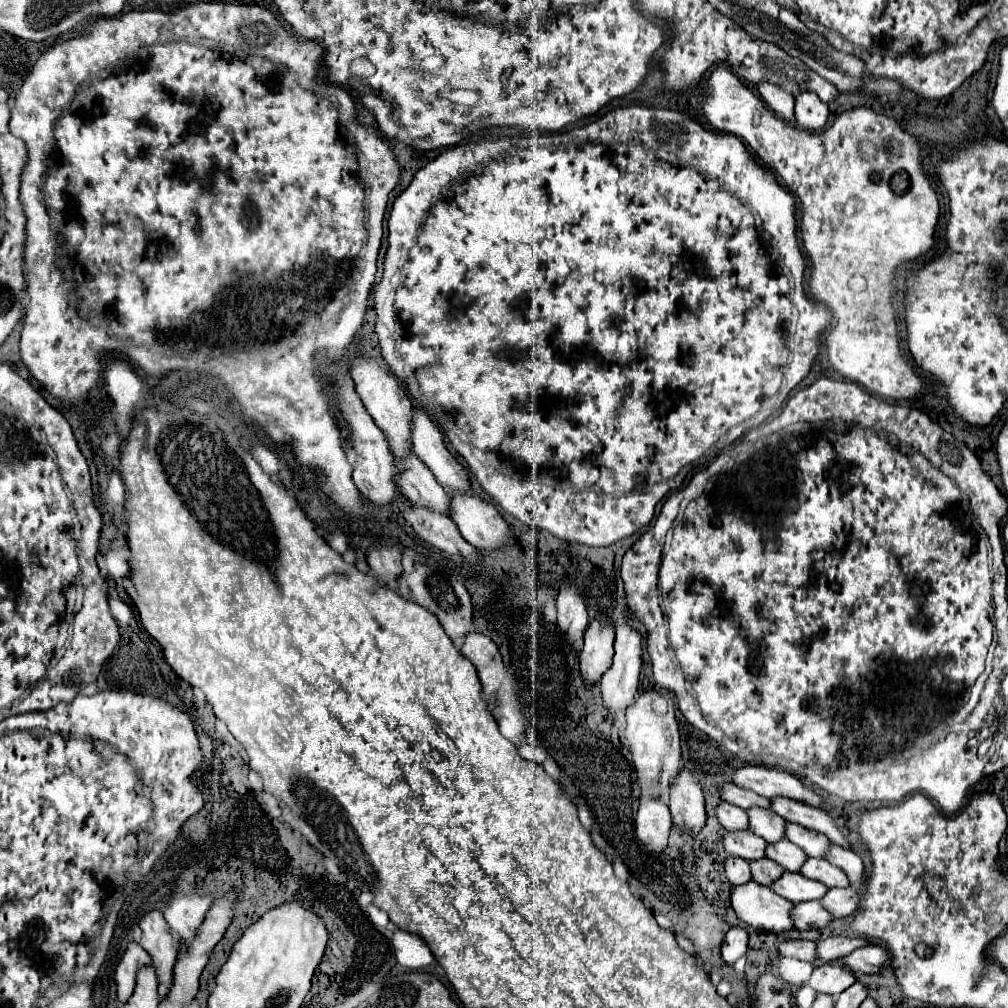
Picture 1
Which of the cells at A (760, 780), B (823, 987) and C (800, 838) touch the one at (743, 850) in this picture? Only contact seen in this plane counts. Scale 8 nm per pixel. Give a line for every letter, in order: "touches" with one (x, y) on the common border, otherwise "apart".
A: apart
B: apart
C: apart

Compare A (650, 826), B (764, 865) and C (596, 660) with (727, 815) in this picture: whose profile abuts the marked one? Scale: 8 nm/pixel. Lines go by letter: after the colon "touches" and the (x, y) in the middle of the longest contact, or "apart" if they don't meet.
A: apart
B: apart
C: apart

